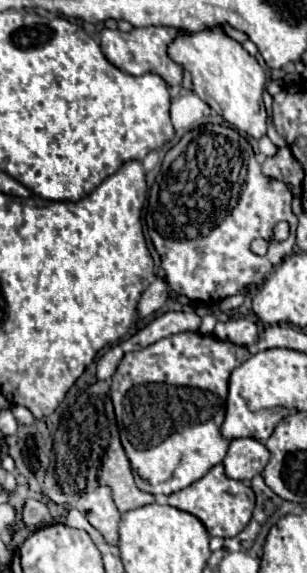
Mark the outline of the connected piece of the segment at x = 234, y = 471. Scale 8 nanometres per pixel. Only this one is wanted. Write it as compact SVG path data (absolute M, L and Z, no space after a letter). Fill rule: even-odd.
M238 438L230 442L224 458L226 476L232 480L252 480L260 474L270 458L266 446L252 438Z

